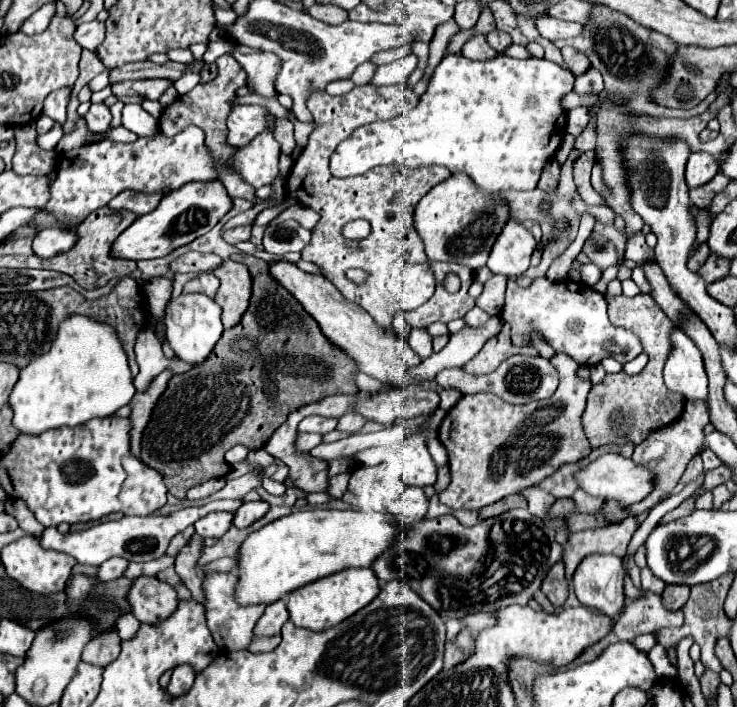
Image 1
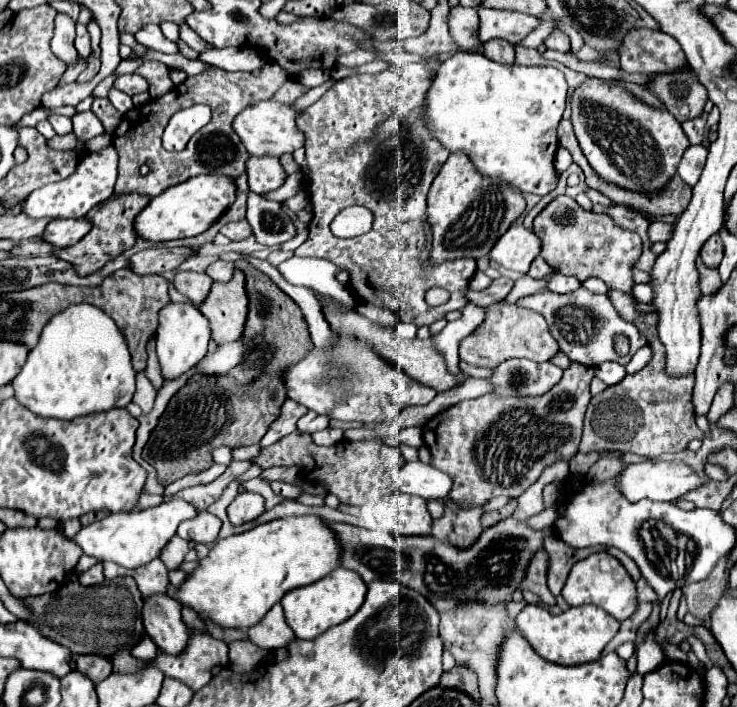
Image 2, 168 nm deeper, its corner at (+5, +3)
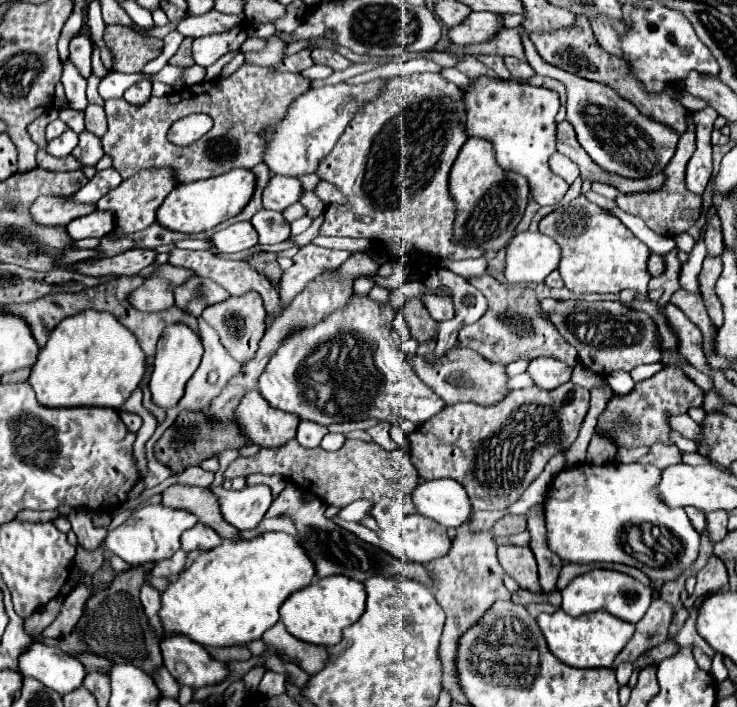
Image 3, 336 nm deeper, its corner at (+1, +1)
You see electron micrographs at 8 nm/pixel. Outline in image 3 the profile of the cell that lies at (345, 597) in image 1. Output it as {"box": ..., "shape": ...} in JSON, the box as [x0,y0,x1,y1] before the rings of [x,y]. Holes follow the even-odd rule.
{"box":[280,576,364,646],"shape":[[[328,576],[294,592],[280,606],[280,620],[284,622],[286,630],[302,642],[316,646],[334,646],[342,640],[342,628],[354,624],[364,614],[364,602],[364,584],[344,576]]]}

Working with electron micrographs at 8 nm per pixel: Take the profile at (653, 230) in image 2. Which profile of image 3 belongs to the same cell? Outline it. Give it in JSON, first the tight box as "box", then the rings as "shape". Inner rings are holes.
{"box":[674,232,695,254],"shape":[[[687,232],[674,236],[674,240],[676,242],[677,248],[688,254],[691,252],[695,244],[694,238]]]}

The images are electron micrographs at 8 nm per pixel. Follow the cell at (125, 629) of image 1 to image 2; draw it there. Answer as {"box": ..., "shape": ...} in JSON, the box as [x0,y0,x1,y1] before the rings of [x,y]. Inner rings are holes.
{"box":[132,634,156,658],"shape":[[[142,634],[140,636],[140,642],[132,648],[132,654],[136,658],[152,658],[156,654],[156,644],[146,634]]]}

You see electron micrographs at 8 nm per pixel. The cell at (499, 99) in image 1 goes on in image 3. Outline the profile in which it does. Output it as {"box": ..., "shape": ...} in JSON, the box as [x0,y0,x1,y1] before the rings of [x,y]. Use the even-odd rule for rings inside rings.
{"box":[466,78,568,206],"shape":[[[492,78],[472,80],[466,96],[466,128],[470,136],[490,140],[496,150],[496,160],[506,170],[524,174],[530,182],[534,200],[540,206],[558,204],[568,184],[548,170],[548,158],[556,152],[556,112],[560,108],[558,94],[546,88],[536,88],[520,82],[498,82]]]}

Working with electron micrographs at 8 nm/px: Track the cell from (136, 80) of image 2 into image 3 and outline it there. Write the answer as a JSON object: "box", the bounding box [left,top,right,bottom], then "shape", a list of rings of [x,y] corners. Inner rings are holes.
{"box":[124,80,152,106],"shape":[[[142,80],[142,82],[136,82],[134,86],[130,86],[126,92],[124,92],[124,100],[134,104],[134,106],[142,106],[150,100],[152,96],[152,84],[150,80]]]}

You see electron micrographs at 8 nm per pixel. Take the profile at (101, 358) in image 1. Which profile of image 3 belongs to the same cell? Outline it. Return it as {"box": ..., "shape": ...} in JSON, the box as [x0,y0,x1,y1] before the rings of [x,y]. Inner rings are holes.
{"box":[28,312,144,408],"shape":[[[80,312],[64,318],[40,350],[28,378],[36,400],[48,408],[122,406],[144,376],[144,358],[136,336],[108,312]]]}

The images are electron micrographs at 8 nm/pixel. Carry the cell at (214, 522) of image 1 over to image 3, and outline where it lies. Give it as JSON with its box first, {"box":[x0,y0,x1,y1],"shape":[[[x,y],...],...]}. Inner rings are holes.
{"box":[182,524,222,552],"shape":[[[196,524],[192,528],[188,528],[182,534],[182,550],[184,552],[192,552],[192,550],[212,550],[216,546],[222,544],[222,538],[208,526],[204,524]]]}

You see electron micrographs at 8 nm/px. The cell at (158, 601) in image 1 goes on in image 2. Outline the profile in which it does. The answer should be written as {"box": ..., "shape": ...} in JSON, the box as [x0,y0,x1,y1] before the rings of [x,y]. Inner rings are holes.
{"box":[144,594,188,654],"shape":[[[154,594],[144,598],[144,630],[154,640],[154,644],[168,654],[182,652],[188,640],[188,628],[182,622],[180,608],[182,606],[176,602],[176,598],[168,594]]]}

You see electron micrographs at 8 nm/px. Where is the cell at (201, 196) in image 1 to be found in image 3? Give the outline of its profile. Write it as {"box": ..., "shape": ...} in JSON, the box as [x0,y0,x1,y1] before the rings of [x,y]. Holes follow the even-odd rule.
{"box":[158,170,256,234],"shape":[[[230,170],[228,174],[206,178],[204,182],[178,184],[164,200],[164,204],[158,208],[158,222],[162,226],[168,226],[170,230],[184,234],[198,234],[212,230],[214,226],[240,214],[244,206],[250,202],[254,188],[256,188],[256,176],[252,174],[252,170]]]}

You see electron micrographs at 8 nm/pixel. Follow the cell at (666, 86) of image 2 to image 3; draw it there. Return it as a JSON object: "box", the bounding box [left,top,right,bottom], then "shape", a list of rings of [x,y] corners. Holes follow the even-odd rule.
{"box":[616,114,702,238],"shape":[[[692,114],[688,118],[690,118],[688,134],[684,134],[684,138],[680,138],[674,158],[664,168],[664,176],[666,176],[664,184],[654,192],[636,192],[636,194],[618,194],[616,196],[616,204],[618,204],[620,210],[624,210],[628,214],[634,214],[634,216],[640,216],[650,230],[654,230],[660,236],[668,236],[668,238],[674,238],[676,234],[686,232],[690,226],[696,224],[696,220],[702,214],[702,196],[696,196],[696,194],[688,192],[686,182],[684,182],[686,164],[692,158],[694,148],[696,148],[696,144],[694,144],[696,136],[694,136],[694,130],[692,130]]]}

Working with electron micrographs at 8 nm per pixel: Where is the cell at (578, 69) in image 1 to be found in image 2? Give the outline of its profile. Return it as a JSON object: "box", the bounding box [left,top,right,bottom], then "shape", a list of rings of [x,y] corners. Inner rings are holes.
{"box":[546,30,570,52],"shape":[[[556,30],[552,36],[546,38],[546,48],[558,50],[558,52],[570,52],[570,38],[564,32]]]}

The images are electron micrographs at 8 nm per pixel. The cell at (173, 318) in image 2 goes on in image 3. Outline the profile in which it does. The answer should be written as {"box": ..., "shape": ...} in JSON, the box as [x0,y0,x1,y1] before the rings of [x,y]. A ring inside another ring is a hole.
{"box":[150,324,204,410],"shape":[[[172,324],[168,330],[164,330],[158,350],[156,350],[156,360],[154,360],[154,372],[150,378],[150,392],[152,392],[152,402],[164,410],[174,408],[180,398],[184,396],[184,386],[200,366],[204,348],[200,338],[184,324]]]}

